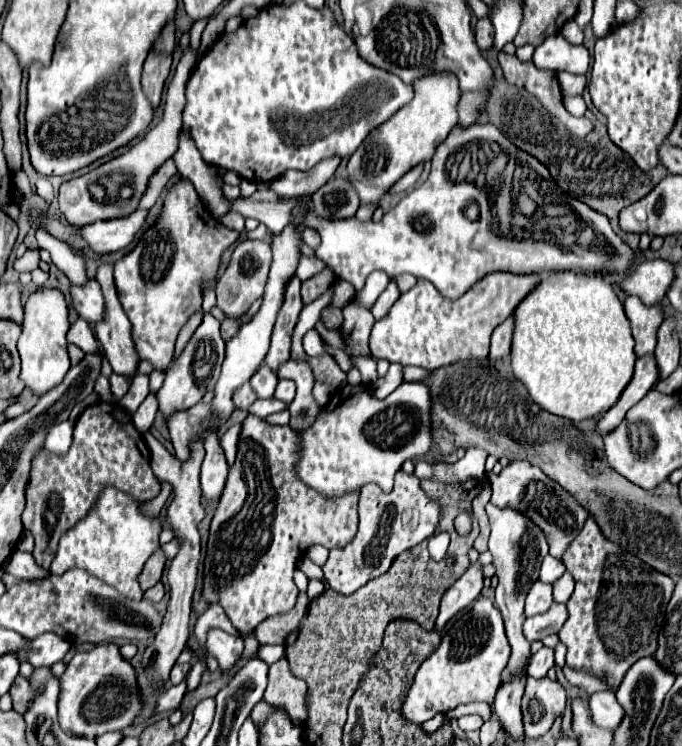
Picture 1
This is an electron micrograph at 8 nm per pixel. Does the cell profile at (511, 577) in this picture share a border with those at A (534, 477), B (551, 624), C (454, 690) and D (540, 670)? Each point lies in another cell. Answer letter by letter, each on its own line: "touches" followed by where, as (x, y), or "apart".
A: touches (529, 518)
B: touches (522, 631)
C: touches (506, 637)
D: touches (527, 665)

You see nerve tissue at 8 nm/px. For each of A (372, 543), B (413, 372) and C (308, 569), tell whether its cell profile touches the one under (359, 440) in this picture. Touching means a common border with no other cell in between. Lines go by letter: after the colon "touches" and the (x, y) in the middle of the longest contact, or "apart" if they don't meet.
A: touches (380, 486)
B: touches (412, 381)
C: apart

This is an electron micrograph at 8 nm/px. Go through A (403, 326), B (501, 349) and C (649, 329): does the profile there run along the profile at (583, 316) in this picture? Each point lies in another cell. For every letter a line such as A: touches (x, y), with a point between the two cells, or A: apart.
A: touches (528, 294)
B: touches (512, 334)
C: touches (631, 330)

